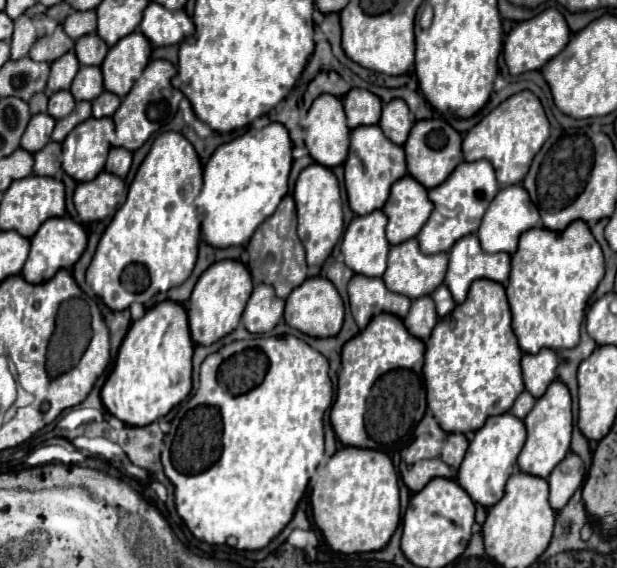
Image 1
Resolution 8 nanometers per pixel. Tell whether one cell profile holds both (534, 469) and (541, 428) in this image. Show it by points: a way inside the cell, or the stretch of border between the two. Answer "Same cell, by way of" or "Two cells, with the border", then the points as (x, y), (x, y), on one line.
Same cell, by way of (550, 462)

